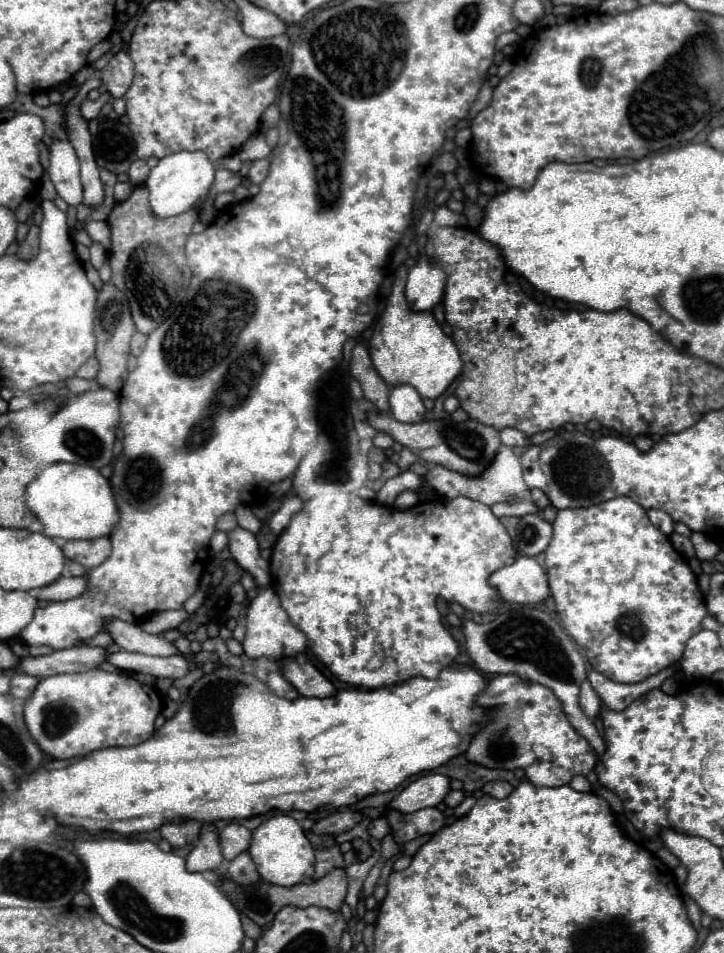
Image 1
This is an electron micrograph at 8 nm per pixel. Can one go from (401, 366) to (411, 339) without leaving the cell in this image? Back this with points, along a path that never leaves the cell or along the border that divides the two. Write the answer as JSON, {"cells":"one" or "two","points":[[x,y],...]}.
{"cells":"one","points":[[398,353]]}

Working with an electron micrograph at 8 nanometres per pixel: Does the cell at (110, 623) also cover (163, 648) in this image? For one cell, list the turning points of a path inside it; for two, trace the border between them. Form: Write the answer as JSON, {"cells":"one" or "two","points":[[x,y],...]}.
{"cells":"one","points":[[136,636]]}

